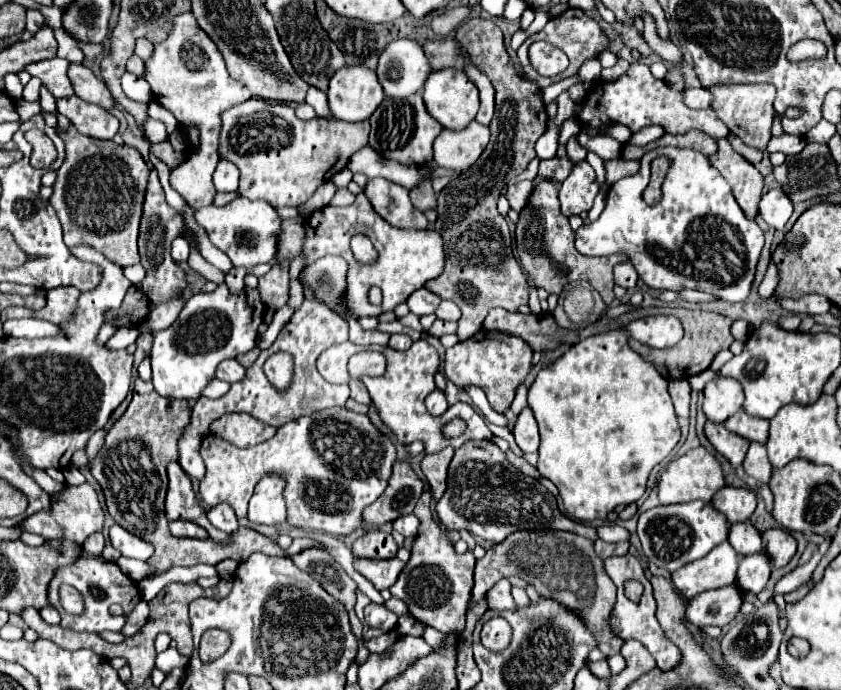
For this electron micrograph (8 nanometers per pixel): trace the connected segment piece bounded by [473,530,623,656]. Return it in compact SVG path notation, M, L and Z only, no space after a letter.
M521 530L511 534L505 542L495 544L487 550L485 558L475 564L475 586L473 600L485 598L487 590L501 578L523 576L541 596L555 598L571 610L577 610L585 624L597 634L599 650L605 656L619 654L623 644L621 638L613 636L607 628L603 628L605 614L611 614L615 604L615 584L607 576L603 568L603 560L593 550L593 540L577 536L573 532L531 532Z

